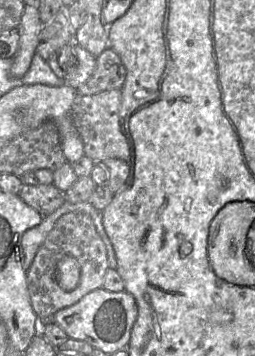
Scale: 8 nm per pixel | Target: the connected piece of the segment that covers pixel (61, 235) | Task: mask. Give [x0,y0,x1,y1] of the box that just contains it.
[27,212,108,324]

